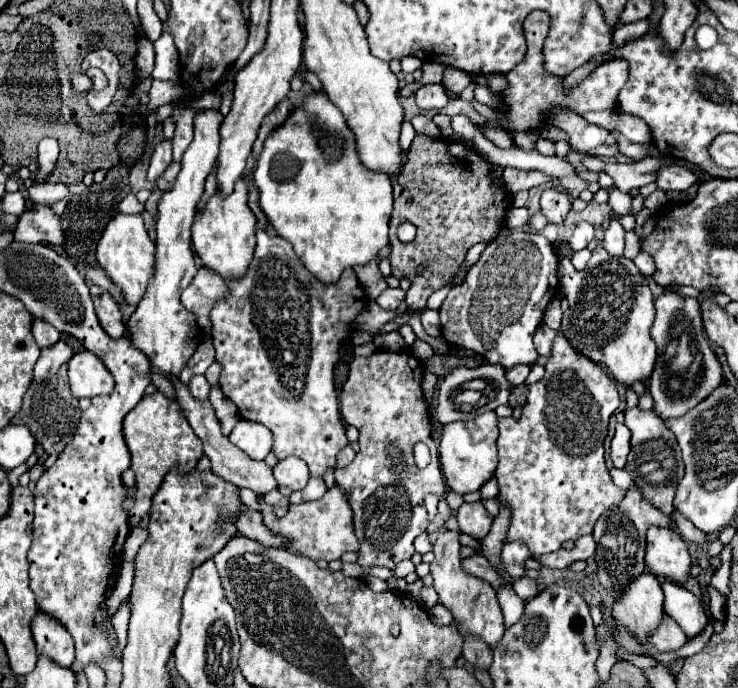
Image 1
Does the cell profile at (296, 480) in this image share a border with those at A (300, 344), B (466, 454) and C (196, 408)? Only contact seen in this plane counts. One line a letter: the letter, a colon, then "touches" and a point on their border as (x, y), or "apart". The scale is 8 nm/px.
A: touches (301, 459)
B: apart
C: touches (274, 477)

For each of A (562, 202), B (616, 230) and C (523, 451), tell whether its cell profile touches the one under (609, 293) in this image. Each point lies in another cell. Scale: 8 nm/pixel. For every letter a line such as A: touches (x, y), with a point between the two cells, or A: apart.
A: apart
B: touches (609, 252)
C: touches (588, 357)

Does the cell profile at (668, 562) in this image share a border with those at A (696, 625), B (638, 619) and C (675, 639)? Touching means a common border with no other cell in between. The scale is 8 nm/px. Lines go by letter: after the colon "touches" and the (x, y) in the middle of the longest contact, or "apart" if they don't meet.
A: touches (672, 581)
B: touches (653, 573)
C: apart

